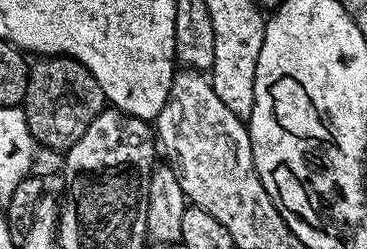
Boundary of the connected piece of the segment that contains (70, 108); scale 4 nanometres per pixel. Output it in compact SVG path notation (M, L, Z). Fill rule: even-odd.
M50 55L39 56L30 61L27 96L23 109L29 132L38 145L55 148L61 153L66 152L79 140L80 136L83 136L83 133L90 127L91 121L101 114L106 106L105 93L99 87L99 82L85 65L79 64L75 59L65 55Z

